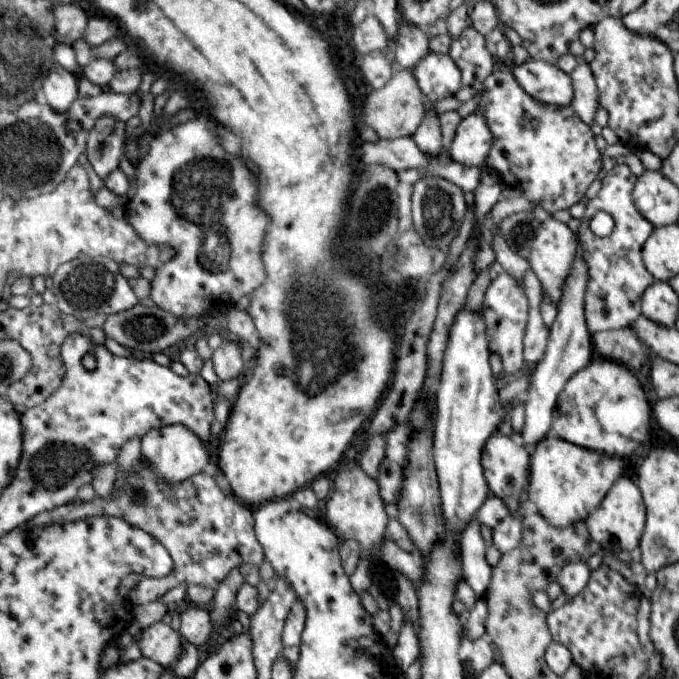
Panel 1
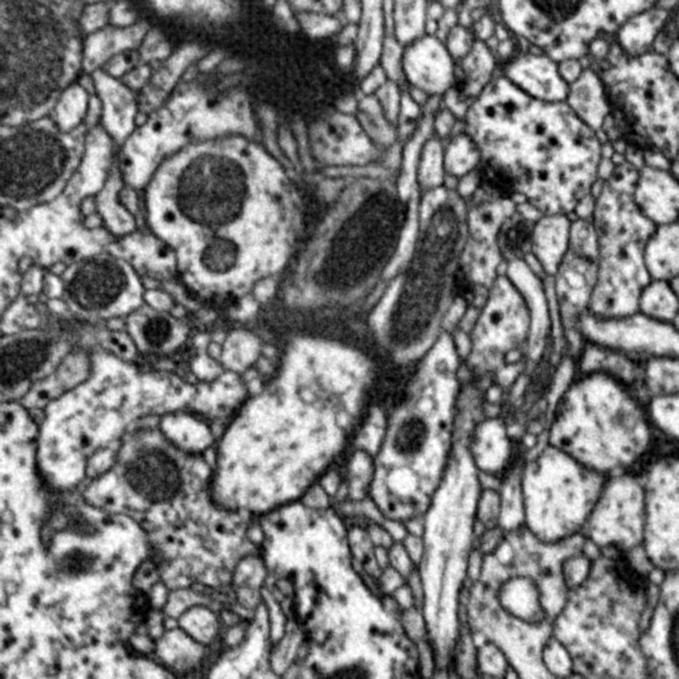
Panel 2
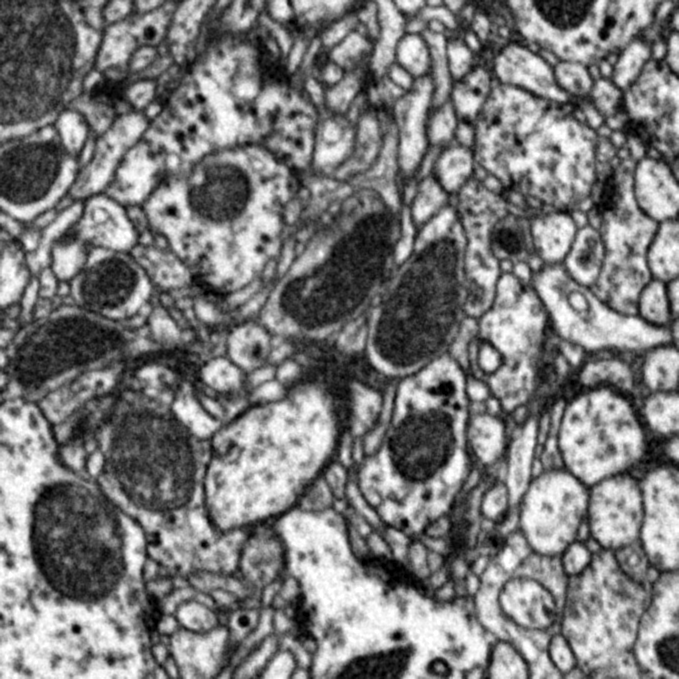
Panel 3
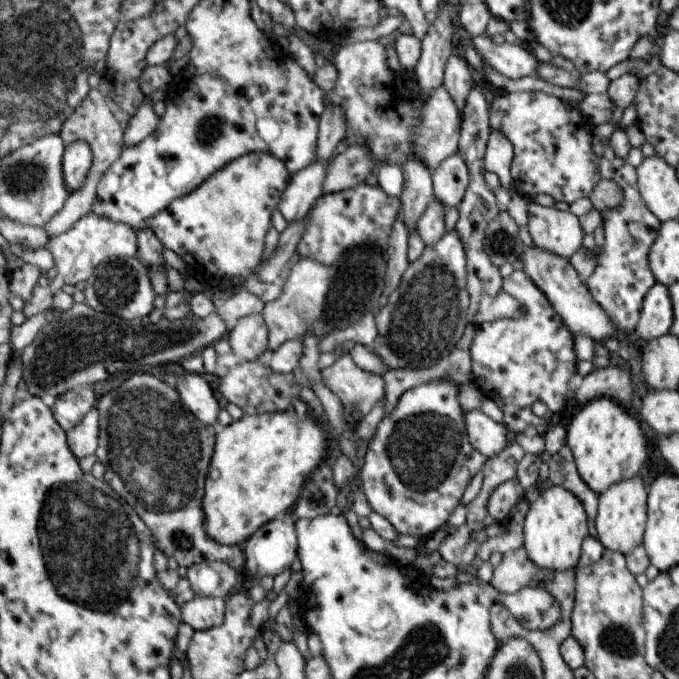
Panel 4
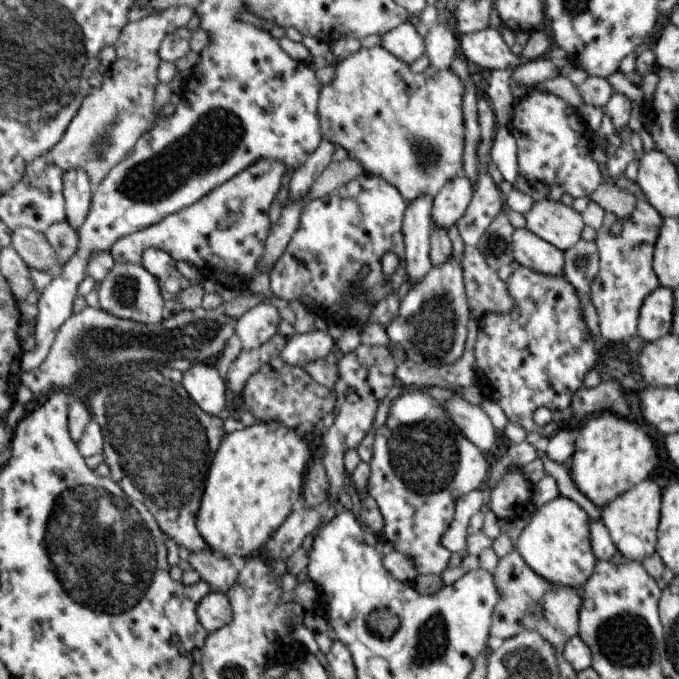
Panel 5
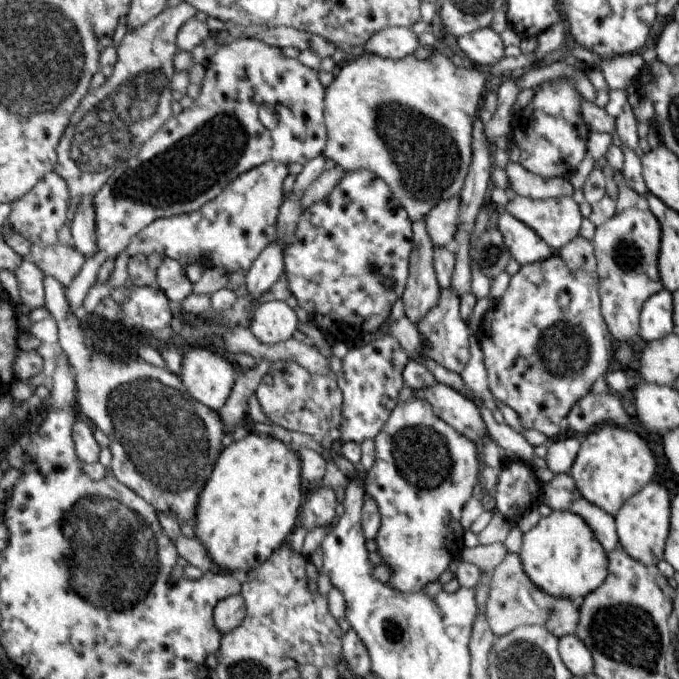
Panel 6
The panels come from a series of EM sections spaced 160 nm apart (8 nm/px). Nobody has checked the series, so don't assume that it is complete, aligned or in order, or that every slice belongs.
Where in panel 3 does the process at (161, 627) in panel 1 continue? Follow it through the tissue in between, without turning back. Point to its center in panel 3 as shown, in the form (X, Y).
(200, 657)

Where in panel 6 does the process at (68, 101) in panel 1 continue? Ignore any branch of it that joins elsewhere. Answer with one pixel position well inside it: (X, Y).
(84, 229)

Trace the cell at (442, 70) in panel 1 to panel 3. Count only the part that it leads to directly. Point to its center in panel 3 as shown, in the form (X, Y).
(411, 54)

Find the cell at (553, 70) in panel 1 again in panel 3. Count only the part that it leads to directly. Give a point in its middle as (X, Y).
(515, 65)

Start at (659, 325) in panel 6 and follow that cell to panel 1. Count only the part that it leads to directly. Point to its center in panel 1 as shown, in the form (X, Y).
(661, 303)

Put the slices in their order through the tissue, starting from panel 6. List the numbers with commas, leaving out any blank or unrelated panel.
6, 5, 4, 3, 2, 1

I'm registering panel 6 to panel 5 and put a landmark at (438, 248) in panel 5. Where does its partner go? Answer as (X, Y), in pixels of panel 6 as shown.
(438, 248)

